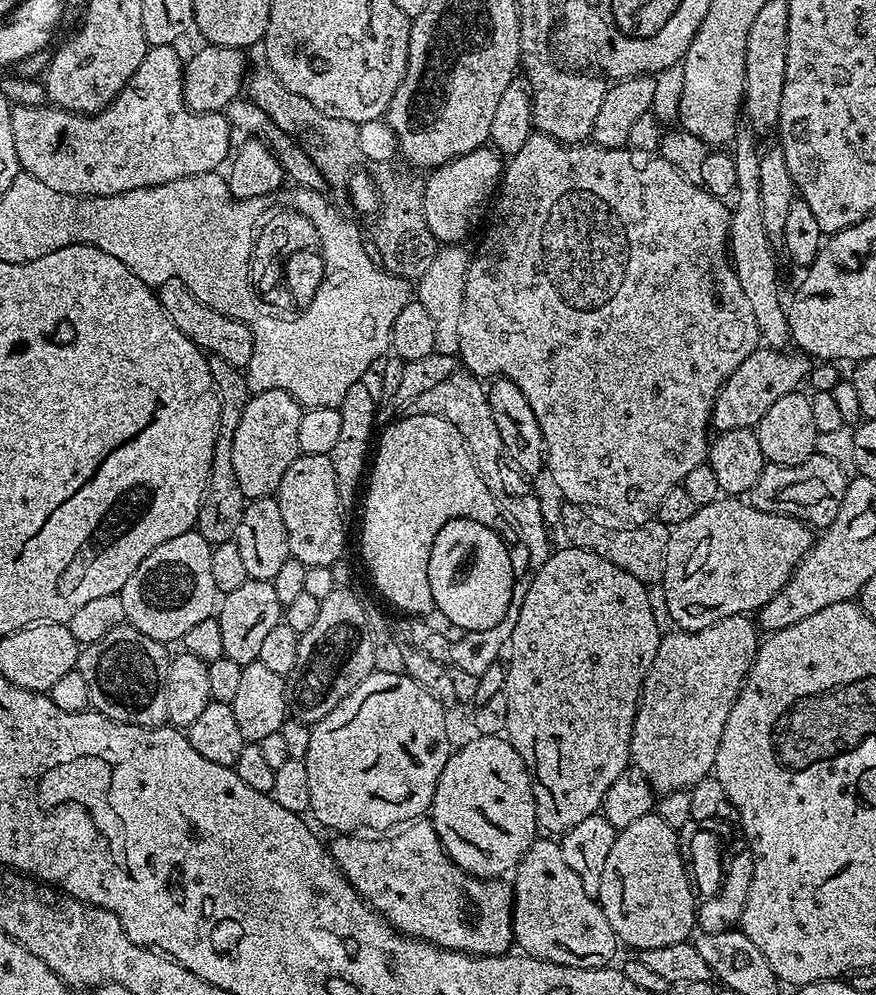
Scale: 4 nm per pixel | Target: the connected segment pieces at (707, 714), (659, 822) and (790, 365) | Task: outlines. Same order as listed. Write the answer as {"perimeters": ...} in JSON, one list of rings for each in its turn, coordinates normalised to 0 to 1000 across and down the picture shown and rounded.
{"perimeters":[[[[826,619],[823,623],[817,623],[814,627],[806,628],[805,631],[795,631],[791,635],[785,631],[781,631],[777,635],[765,636],[764,639],[761,636],[755,642],[751,649],[751,657],[747,657],[747,665],[742,669],[740,680],[735,682],[735,689],[731,697],[731,713],[726,715],[726,726],[721,732],[721,758],[725,767],[728,772],[733,773],[742,781],[750,797],[760,798],[768,792],[795,788],[814,775],[813,771],[818,771],[822,747],[829,734],[829,722],[833,722],[833,714],[842,702],[849,682],[854,680],[854,675],[858,671],[864,652],[869,646],[870,639],[863,636],[863,627],[854,619]]],[[[745,814],[736,817],[731,822],[724,822],[724,826],[719,826],[715,831],[707,833],[703,838],[703,845],[701,850],[696,850],[696,862],[692,862],[688,872],[684,873],[683,880],[685,880],[685,896],[683,892],[683,901],[686,906],[695,914],[704,913],[724,932],[731,937],[736,937],[740,941],[758,941],[757,943],[767,943],[776,937],[780,933],[785,933],[790,928],[796,928],[797,925],[797,901],[792,895],[792,885],[788,879],[787,869],[783,867],[782,857],[779,855],[779,840],[772,837],[772,832],[766,828],[768,825],[761,819],[752,820],[752,815]]],[[[869,344],[829,380],[823,388],[822,395],[817,398],[817,407],[813,410],[812,429],[818,435],[828,434],[837,428],[848,427],[850,424],[863,424],[866,420],[876,419],[879,408],[893,400],[893,396],[900,396],[914,389],[913,386],[922,378],[922,358],[913,350],[904,346],[877,346]]]]}

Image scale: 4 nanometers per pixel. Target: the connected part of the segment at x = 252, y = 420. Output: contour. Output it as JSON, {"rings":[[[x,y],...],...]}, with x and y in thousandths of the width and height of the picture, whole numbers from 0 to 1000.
{"rings":[[[307,388],[284,397],[283,407],[276,412],[276,420],[272,424],[272,432],[267,432],[267,440],[265,441],[267,464],[269,465],[271,474],[274,475],[274,486],[279,490],[280,499],[291,501],[318,487],[322,476],[326,476],[331,464],[336,464],[336,460],[342,450],[340,424],[342,423],[344,413],[344,403],[326,390]]]}

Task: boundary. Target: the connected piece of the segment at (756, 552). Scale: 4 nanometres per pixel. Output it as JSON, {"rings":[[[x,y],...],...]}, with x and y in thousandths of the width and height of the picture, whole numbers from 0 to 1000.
{"rings":[[[826,498],[823,503],[809,502],[801,513],[791,519],[780,520],[773,526],[776,528],[767,531],[765,549],[760,551],[756,568],[758,583],[764,591],[761,594],[768,600],[772,598],[774,602],[782,603],[790,611],[826,611],[836,606],[849,606],[852,610],[858,611],[862,607],[863,610],[870,609],[880,599],[886,599],[927,551],[929,535],[911,520],[903,519],[900,516],[903,514],[872,507],[854,498]]]}

